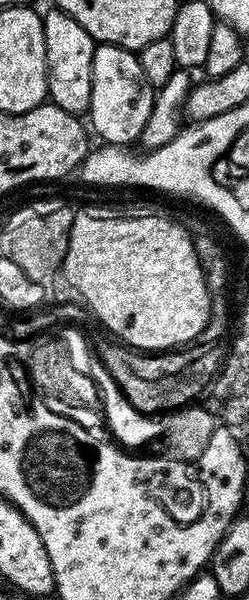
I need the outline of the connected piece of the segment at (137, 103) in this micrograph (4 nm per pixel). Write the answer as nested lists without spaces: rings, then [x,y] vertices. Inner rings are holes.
[[[97,44],[94,51],[94,87],[90,95],[90,107],[87,112],[87,116],[92,117],[92,125],[90,121],[91,132],[95,136],[97,133],[101,137],[99,140],[109,145],[128,147],[131,146],[131,141],[133,143],[139,142],[142,127],[146,127],[146,119],[150,119],[153,100],[153,87],[142,71],[142,63],[137,54],[120,46]]]

